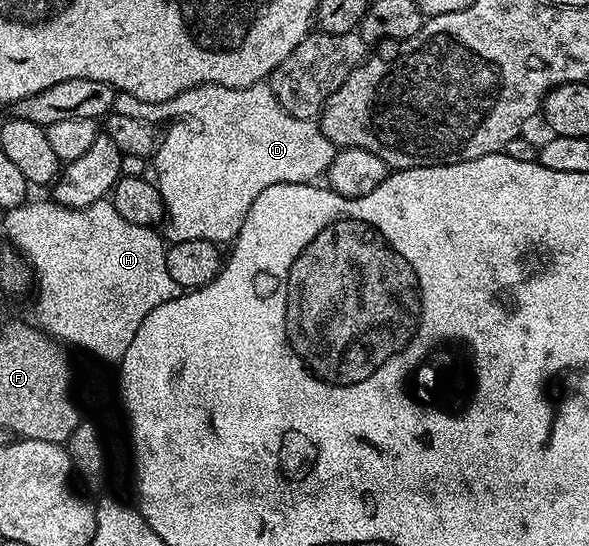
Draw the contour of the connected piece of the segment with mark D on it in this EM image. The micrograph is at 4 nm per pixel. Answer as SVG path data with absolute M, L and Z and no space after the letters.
M269 82L252 84L246 88L222 87L218 84L200 84L187 89L174 99L162 103L139 101L134 95L117 92L114 111L118 115L137 117L151 125L172 119L192 119L202 126L199 129L169 129L165 139L157 144L152 156L156 171L154 183L162 195L166 225L168 221L169 242L214 241L217 243L235 242L242 231L242 223L254 207L254 199L266 187L280 182L311 184L323 178L330 163L336 158L337 146L326 139L315 120L302 120L290 115L277 101Z

